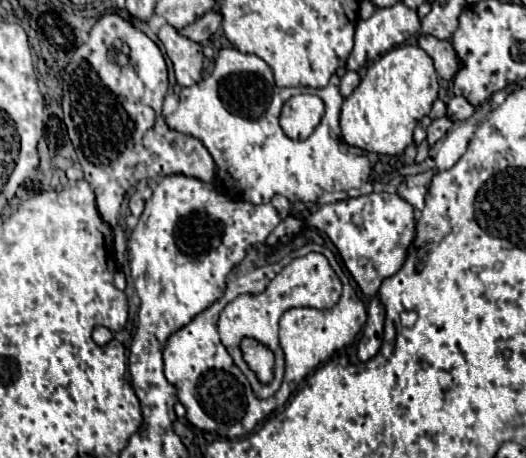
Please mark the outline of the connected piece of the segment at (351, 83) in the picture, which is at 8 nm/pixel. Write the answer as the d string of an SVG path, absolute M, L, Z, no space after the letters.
M345 72L345 76L341 78L341 94L349 96L357 86L359 86L359 74L357 72Z

